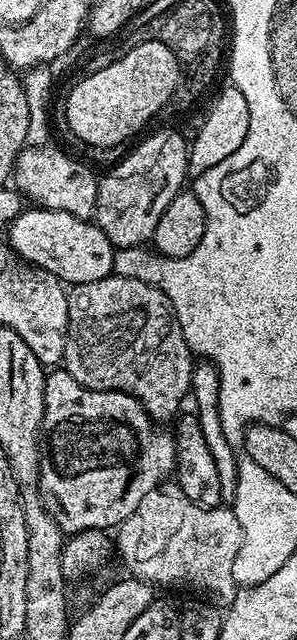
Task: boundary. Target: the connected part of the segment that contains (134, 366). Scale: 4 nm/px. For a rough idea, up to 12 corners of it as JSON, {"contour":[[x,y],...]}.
{"contour":[[157,286],[68,291],[63,369],[178,417],[195,355]]}

